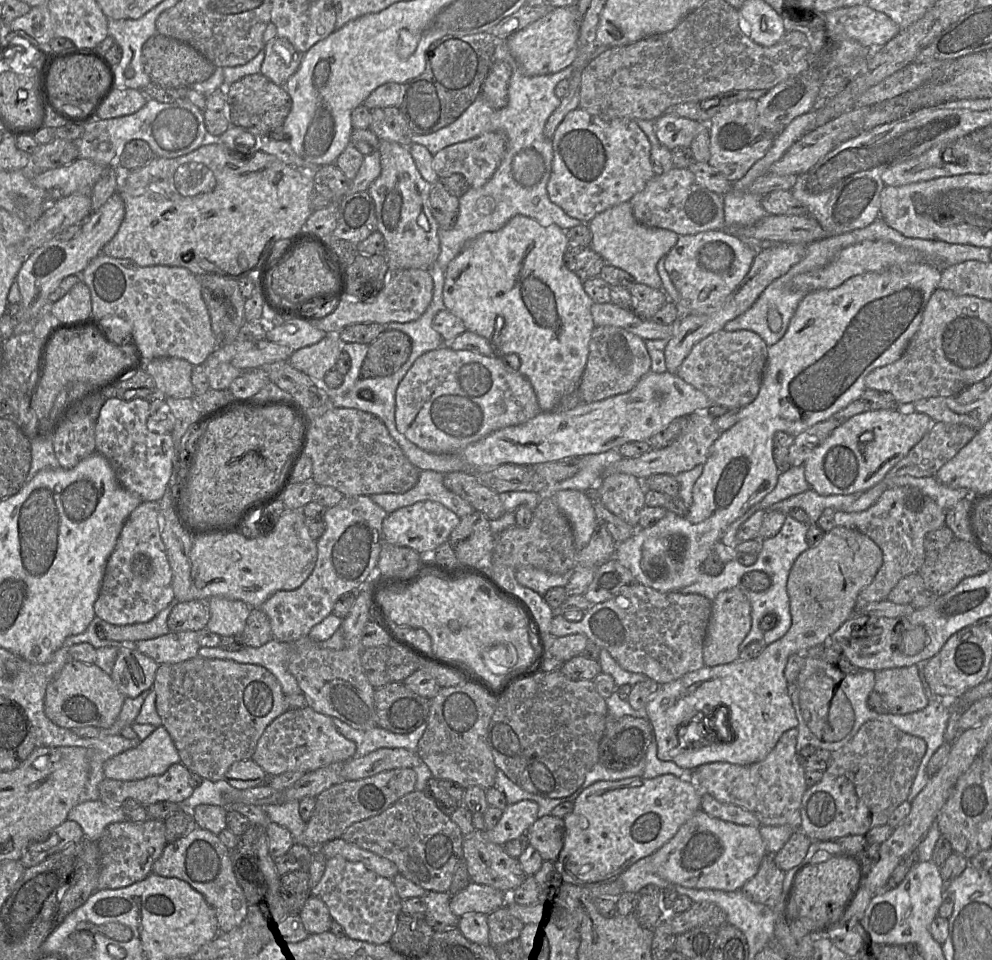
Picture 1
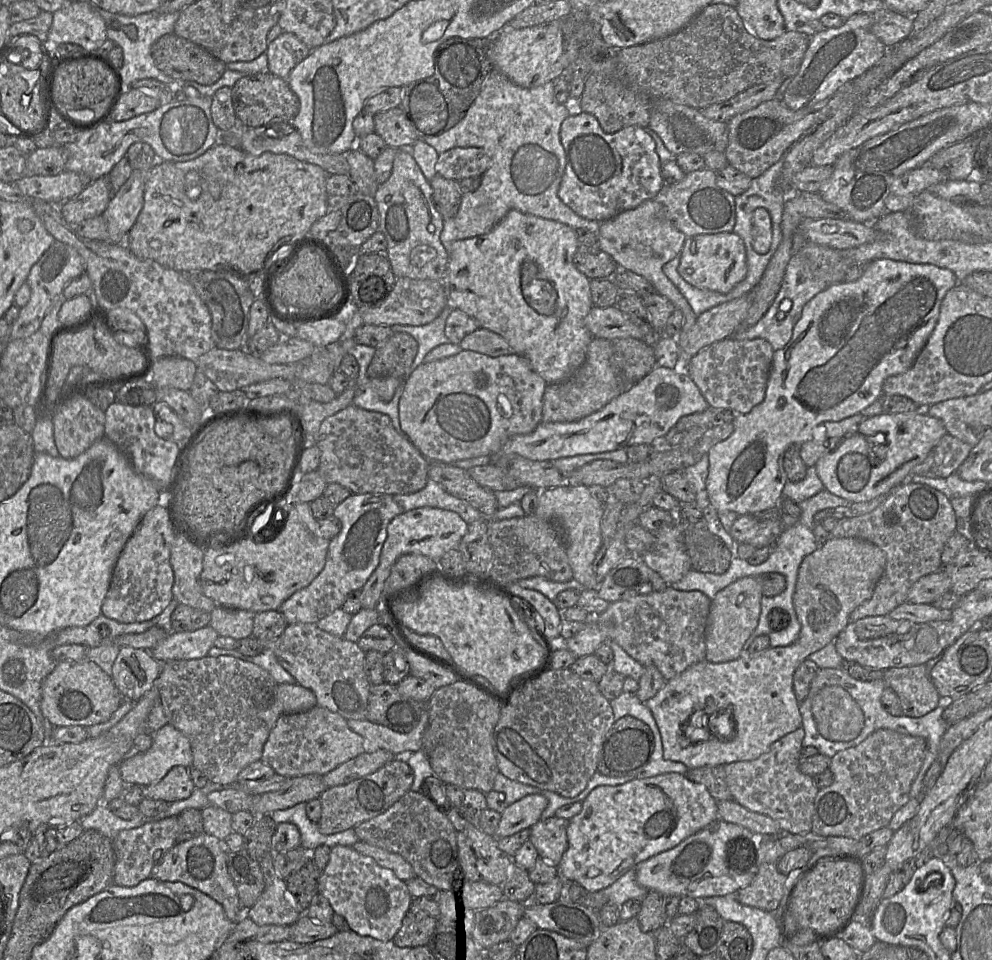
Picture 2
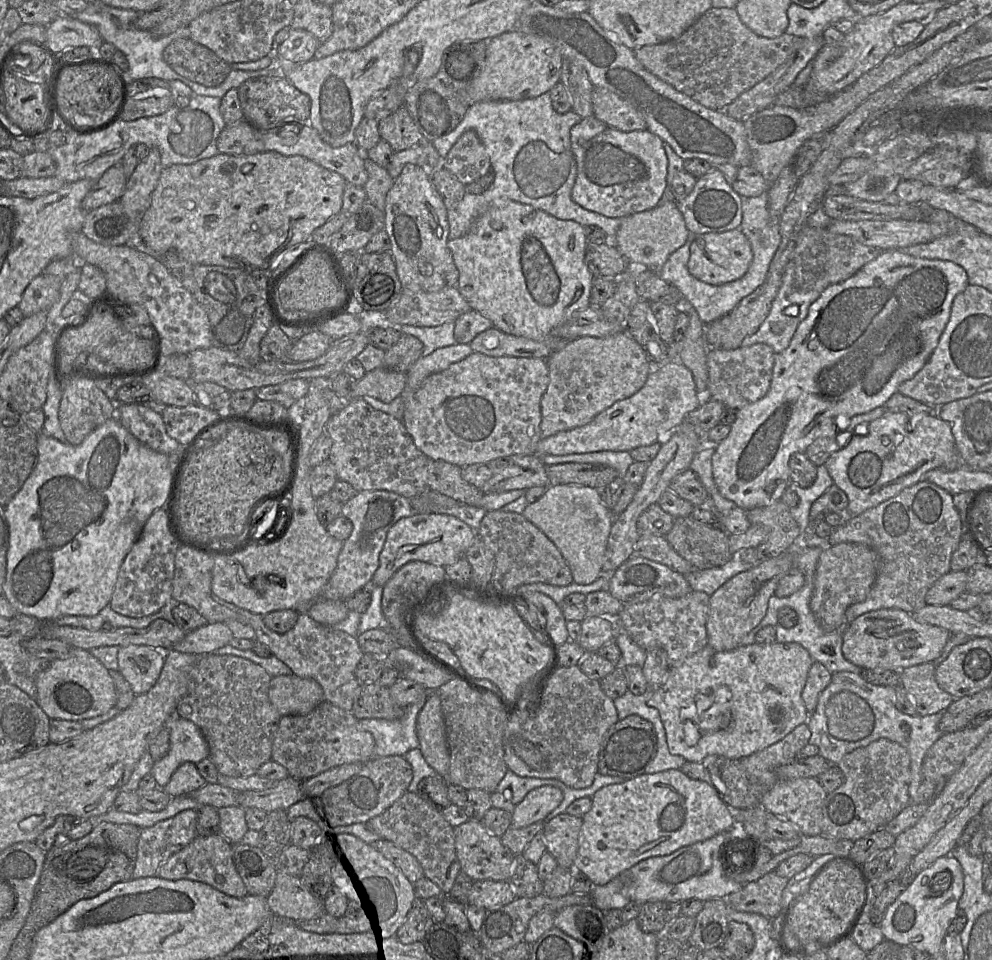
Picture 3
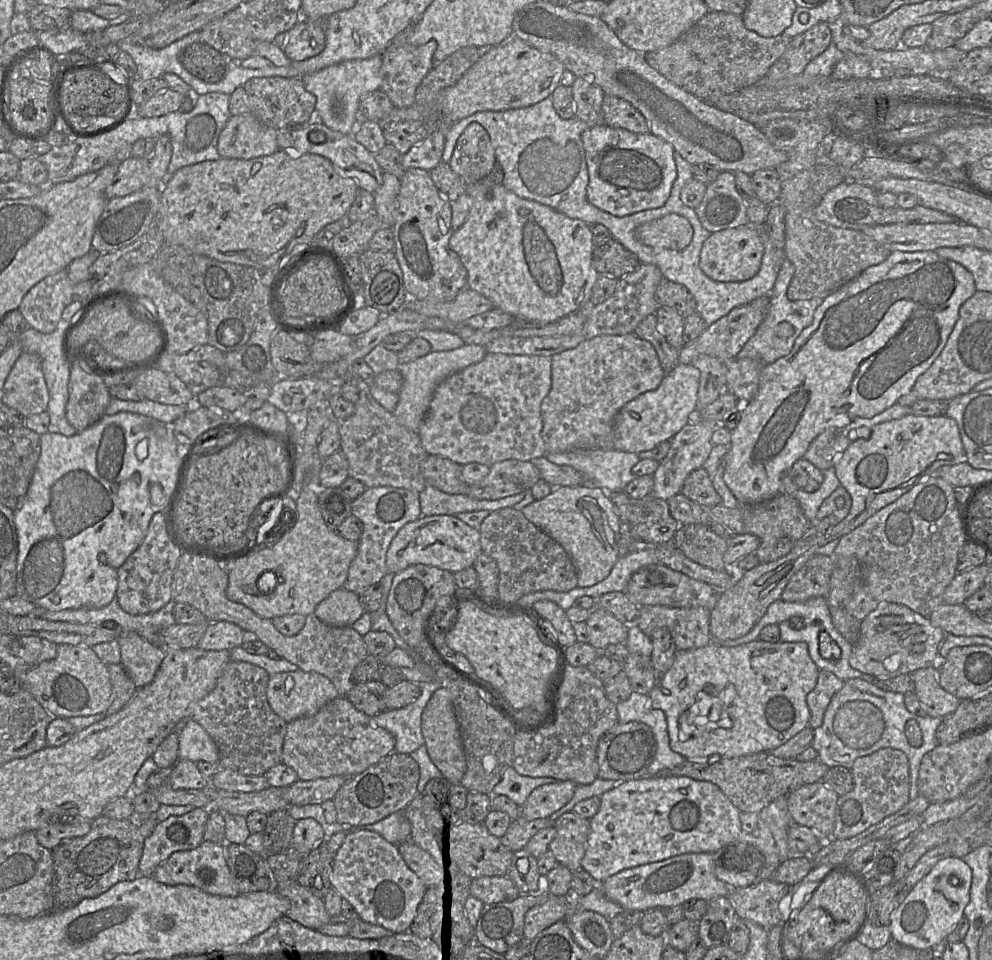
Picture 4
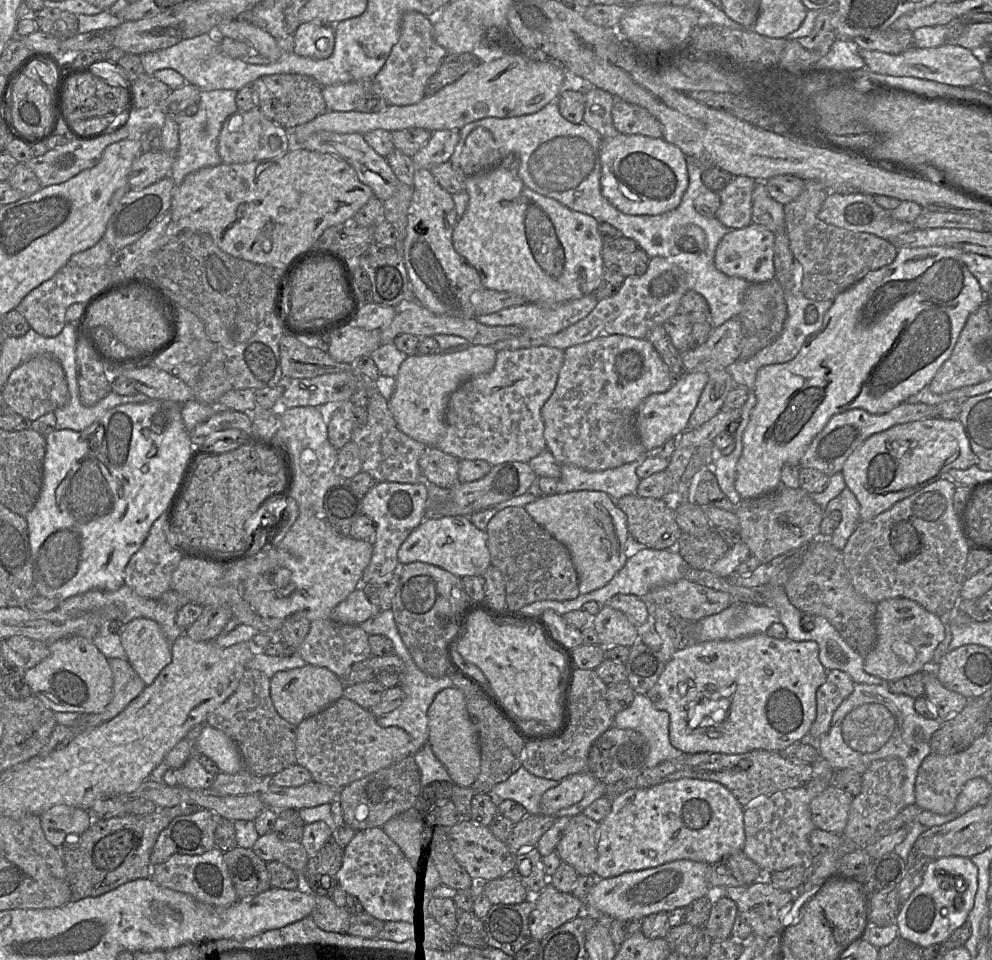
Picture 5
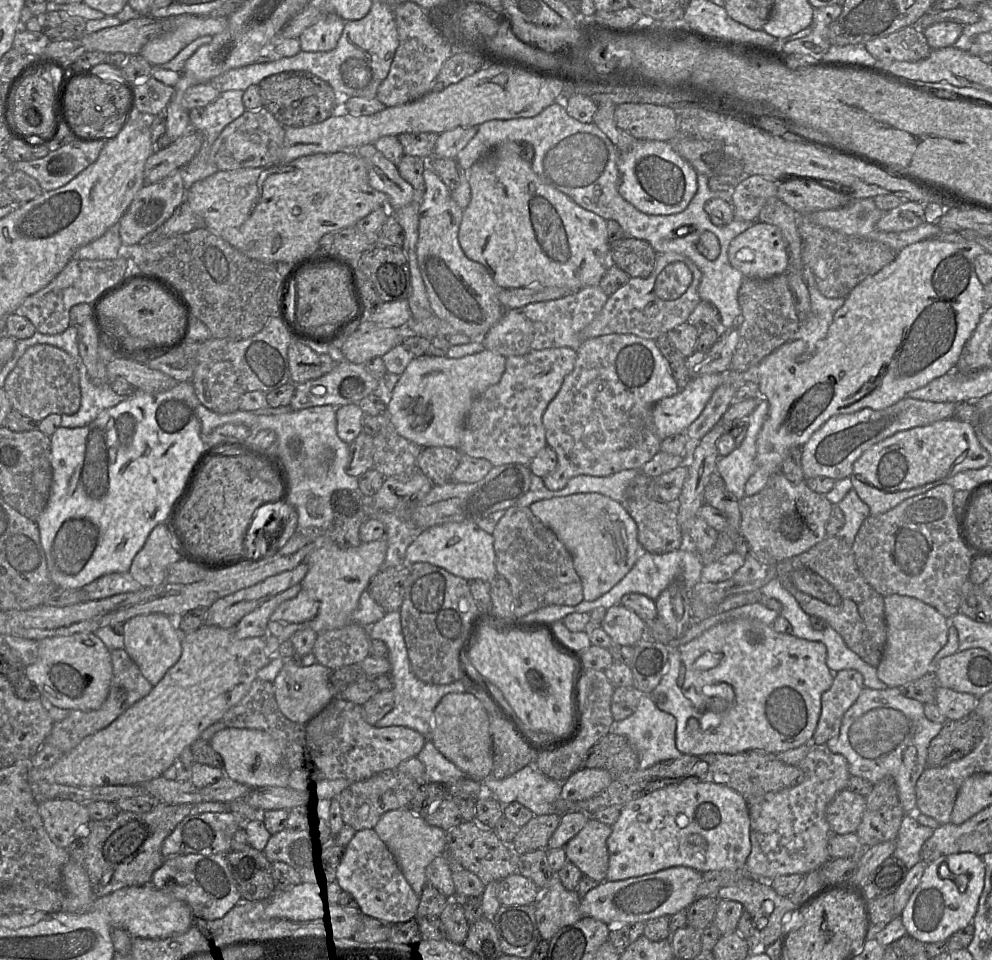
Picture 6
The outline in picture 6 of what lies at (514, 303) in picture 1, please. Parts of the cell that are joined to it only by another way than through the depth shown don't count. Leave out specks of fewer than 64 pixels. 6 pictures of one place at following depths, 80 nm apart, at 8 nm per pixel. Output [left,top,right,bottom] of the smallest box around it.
[458,141,610,293]

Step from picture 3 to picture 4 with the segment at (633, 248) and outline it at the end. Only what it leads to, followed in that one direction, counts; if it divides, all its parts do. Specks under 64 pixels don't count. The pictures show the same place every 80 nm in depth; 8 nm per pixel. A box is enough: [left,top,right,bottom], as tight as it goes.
[635,213,693,250]

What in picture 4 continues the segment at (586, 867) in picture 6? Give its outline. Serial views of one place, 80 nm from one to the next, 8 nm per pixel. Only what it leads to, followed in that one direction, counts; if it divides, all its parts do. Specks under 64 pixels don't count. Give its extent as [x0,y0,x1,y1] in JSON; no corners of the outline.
[549,812,590,872]

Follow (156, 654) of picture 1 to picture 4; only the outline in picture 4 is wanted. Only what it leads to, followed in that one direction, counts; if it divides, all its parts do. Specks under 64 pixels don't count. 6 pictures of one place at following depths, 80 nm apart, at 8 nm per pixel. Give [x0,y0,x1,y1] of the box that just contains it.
[197,622,244,650]

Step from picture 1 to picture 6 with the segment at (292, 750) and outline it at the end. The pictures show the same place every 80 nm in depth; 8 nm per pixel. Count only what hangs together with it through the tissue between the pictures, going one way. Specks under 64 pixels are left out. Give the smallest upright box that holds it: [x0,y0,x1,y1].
[306,696,426,782]

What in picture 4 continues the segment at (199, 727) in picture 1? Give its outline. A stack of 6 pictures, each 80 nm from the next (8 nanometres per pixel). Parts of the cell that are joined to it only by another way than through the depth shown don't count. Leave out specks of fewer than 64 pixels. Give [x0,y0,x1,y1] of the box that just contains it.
[191,660,287,776]

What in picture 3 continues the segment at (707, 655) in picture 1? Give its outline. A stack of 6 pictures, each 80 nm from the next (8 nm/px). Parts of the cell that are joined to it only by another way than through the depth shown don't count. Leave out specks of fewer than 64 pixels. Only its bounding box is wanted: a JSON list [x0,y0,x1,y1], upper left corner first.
[706,552,792,651]

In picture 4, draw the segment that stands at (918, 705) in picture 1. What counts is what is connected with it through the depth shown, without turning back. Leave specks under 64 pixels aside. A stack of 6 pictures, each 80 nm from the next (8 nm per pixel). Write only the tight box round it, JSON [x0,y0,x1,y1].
[909,666,961,718]

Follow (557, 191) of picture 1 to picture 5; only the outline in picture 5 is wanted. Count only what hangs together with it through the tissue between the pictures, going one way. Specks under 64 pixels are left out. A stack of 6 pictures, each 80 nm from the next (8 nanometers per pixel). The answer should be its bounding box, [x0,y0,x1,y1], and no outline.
[600,133,688,215]

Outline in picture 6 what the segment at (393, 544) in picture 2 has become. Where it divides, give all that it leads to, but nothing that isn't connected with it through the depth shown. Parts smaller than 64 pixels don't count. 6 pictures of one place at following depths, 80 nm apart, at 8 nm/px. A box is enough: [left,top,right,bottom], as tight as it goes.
[405,521,498,583]

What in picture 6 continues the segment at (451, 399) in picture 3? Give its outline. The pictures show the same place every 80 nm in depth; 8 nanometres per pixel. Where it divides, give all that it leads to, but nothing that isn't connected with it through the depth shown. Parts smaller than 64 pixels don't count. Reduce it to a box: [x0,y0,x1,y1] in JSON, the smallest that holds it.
[458,347,576,467]

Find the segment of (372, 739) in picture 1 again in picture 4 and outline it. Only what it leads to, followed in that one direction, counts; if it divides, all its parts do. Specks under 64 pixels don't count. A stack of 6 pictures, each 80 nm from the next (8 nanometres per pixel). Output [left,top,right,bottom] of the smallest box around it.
[370,679,446,755]

